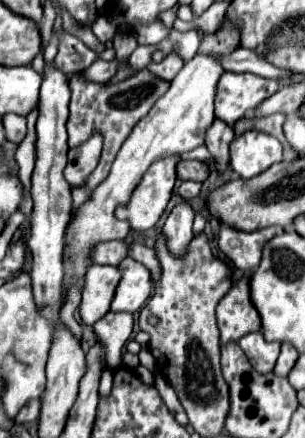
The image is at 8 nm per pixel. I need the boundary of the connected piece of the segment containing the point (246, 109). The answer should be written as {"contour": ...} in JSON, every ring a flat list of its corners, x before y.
{"contour":[[226,71,220,77,216,87,216,117,228,125,234,125,238,119,254,111,264,99,274,95,280,89,278,81,264,79,254,73,230,73]]}

